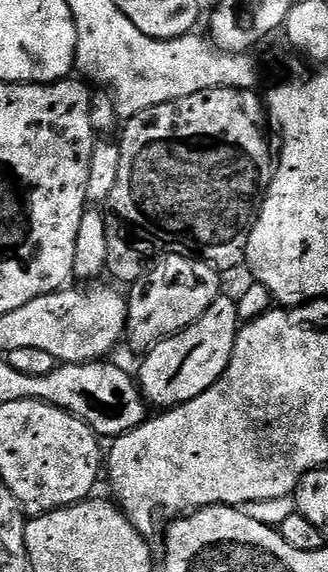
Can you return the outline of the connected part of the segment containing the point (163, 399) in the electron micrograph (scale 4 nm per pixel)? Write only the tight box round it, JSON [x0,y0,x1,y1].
[136,296,240,407]

